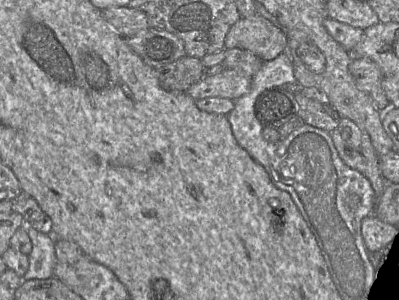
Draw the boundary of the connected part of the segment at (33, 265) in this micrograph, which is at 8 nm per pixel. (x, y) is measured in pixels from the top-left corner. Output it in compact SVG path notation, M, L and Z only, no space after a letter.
M27 224L25 228L32 242L32 250L28 256L29 267L22 280L53 277L53 269L58 262L54 236L39 232L32 224Z

